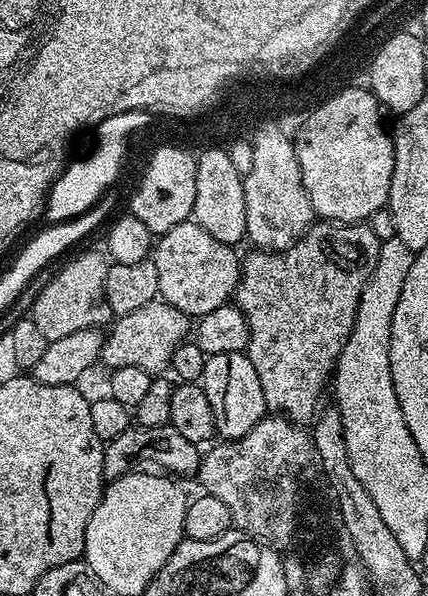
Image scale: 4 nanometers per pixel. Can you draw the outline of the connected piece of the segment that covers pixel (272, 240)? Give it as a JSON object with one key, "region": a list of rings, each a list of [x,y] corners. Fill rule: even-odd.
{"region":[[[267,124],[260,126],[252,136],[252,171],[242,179],[246,237],[254,244],[251,246],[259,250],[281,251],[306,234],[306,230],[315,224],[316,214],[302,182],[291,136],[281,124]]]}

